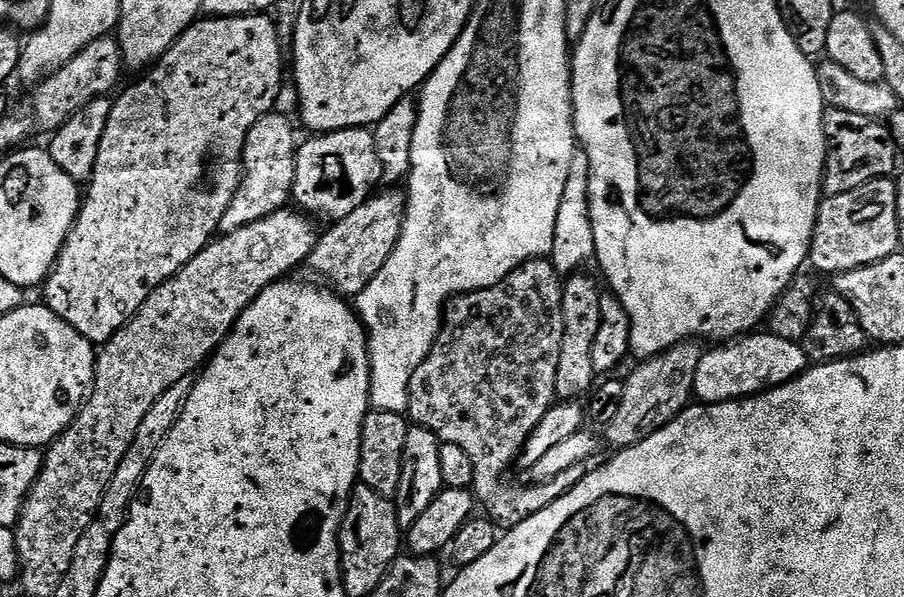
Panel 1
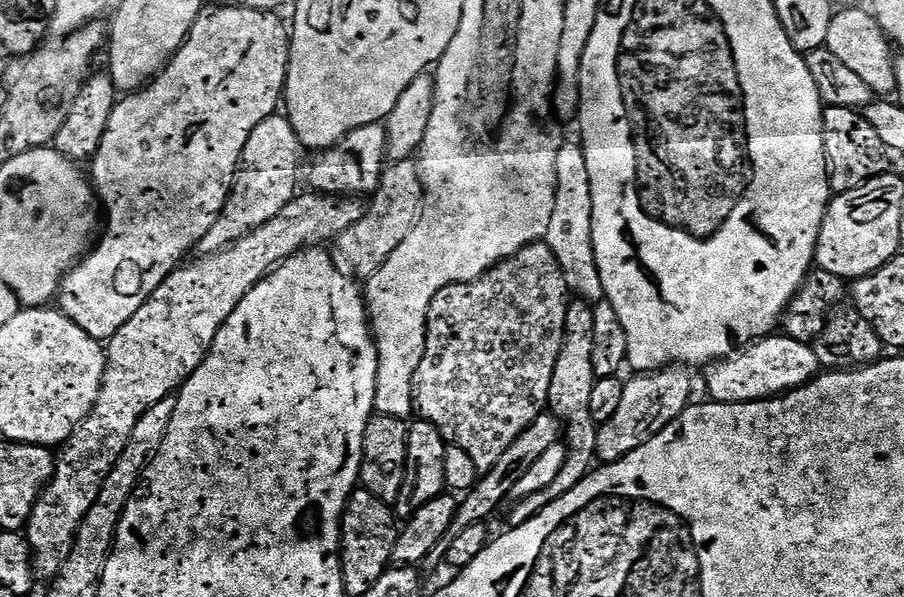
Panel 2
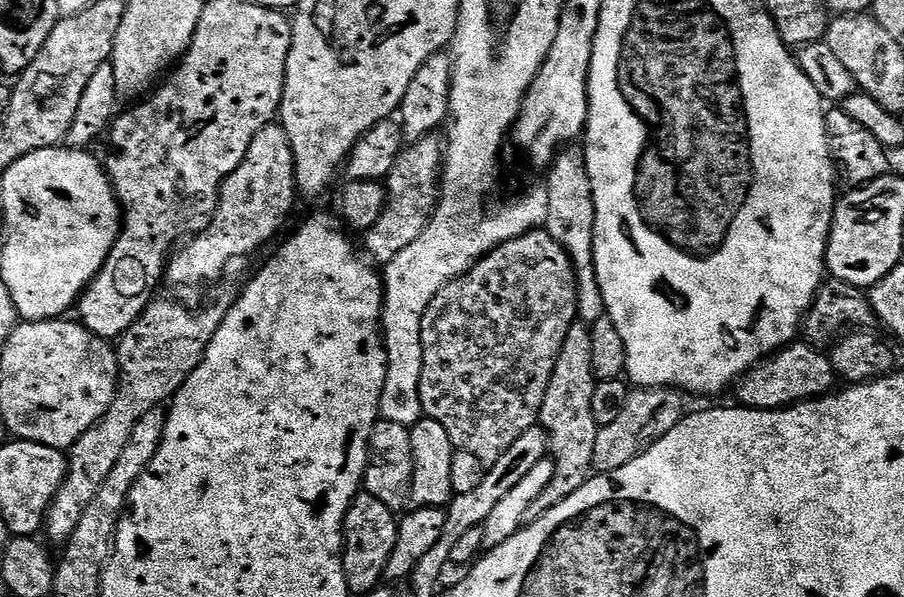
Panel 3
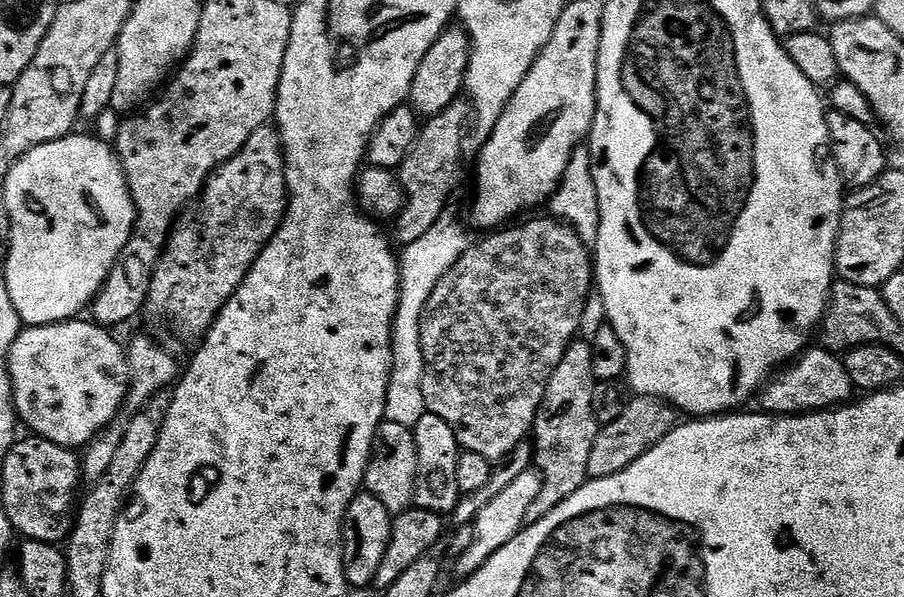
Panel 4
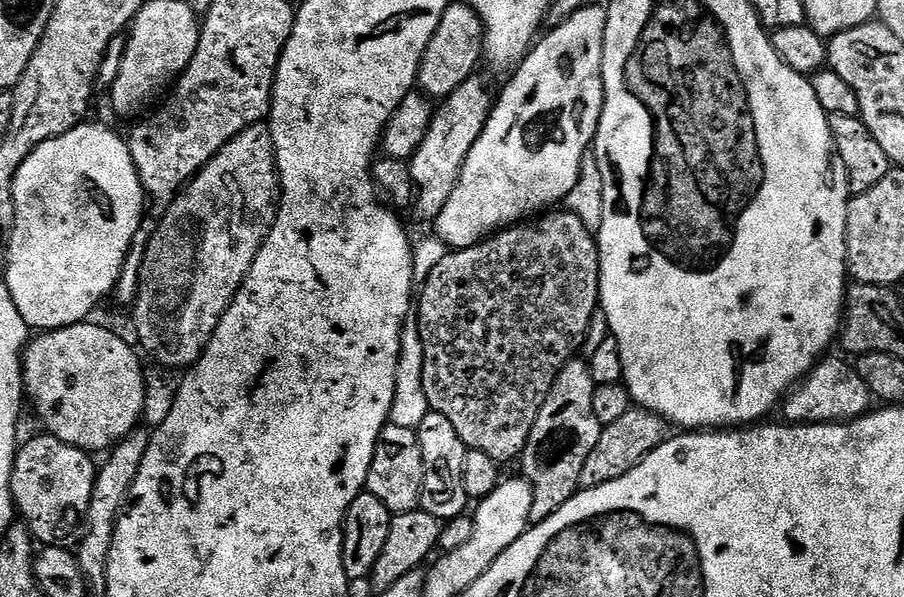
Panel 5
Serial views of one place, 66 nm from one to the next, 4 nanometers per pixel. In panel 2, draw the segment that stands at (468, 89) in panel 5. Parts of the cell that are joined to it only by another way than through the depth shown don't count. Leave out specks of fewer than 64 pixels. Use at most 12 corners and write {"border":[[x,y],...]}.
{"border":[[415,159],[389,163],[364,216],[331,245],[366,282],[406,242],[424,205]]}

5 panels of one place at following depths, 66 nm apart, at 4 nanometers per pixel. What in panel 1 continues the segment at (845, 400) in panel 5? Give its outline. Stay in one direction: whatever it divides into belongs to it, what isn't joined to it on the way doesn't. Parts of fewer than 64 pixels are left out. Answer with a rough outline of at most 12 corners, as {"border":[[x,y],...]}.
{"border":[[756,330],[705,351],[702,404],[745,400],[807,372],[803,343]]}

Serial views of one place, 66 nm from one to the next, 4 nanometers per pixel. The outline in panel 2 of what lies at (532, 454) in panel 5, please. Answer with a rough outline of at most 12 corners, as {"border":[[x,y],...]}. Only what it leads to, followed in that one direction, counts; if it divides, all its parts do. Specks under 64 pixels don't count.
{"border":[[576,298],[548,408],[571,455],[596,451],[594,307]]}

